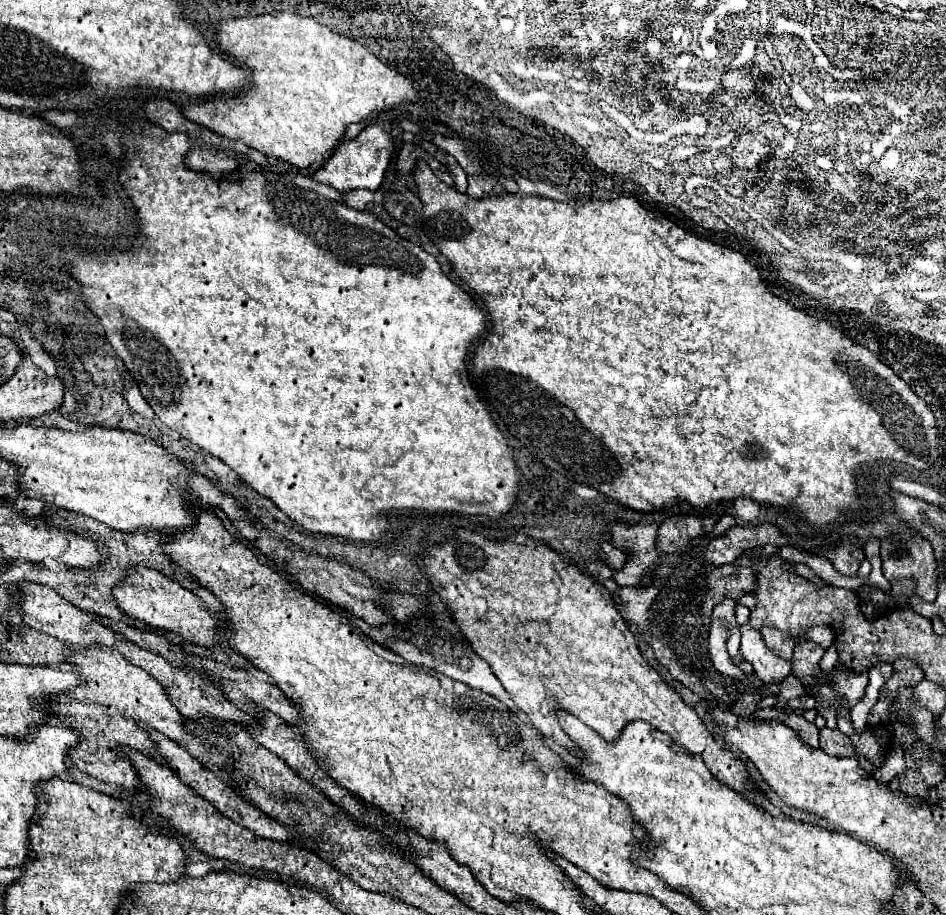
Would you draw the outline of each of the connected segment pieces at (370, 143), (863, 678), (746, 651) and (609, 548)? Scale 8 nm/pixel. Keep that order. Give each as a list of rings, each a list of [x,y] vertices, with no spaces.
[[[400,110],[384,112],[378,122],[366,126],[354,140],[342,142],[336,146],[336,152],[330,156],[330,160],[314,174],[316,182],[326,182],[328,186],[336,188],[340,194],[348,194],[358,188],[366,190],[378,190],[382,180],[384,180],[384,170],[390,164],[394,142],[390,136],[390,120],[398,114]]]
[[[840,662],[834,666],[834,670],[824,672],[824,682],[818,682],[814,686],[814,698],[816,698],[816,712],[826,718],[828,728],[836,728],[838,720],[838,708],[846,704],[852,708],[858,698],[864,696],[864,688],[868,684],[868,672],[854,672],[850,668],[844,668]]]
[[[747,623],[740,627],[740,632],[740,652],[744,660],[754,666],[754,672],[762,682],[780,682],[792,672],[792,660],[782,658],[774,648],[766,646],[760,628],[752,628]]]
[[[602,542],[602,550],[606,554],[606,566],[612,570],[622,570],[626,564],[626,554],[622,550],[618,550],[616,546],[612,546],[610,542]]]

